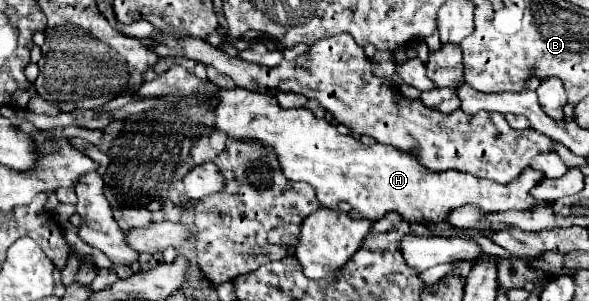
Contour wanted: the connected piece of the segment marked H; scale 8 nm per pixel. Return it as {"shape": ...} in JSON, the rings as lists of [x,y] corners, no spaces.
{"shape":[[[172,65],[164,75],[158,75],[152,81],[142,83],[140,91],[134,93],[134,97],[130,93],[124,93],[116,99],[112,99],[112,103],[108,103],[104,109],[120,109],[124,107],[128,101],[140,99],[140,97],[182,97],[188,93],[198,93],[198,95],[220,95],[220,105],[214,110],[215,125],[214,129],[224,131],[232,137],[254,137],[258,141],[262,141],[264,145],[274,147],[274,151],[278,153],[282,171],[288,179],[292,181],[304,181],[310,183],[316,189],[318,201],[320,205],[328,207],[328,209],[338,209],[340,203],[350,203],[352,205],[352,217],[354,219],[368,219],[368,221],[376,221],[382,219],[384,213],[388,211],[396,211],[400,213],[404,219],[408,221],[426,221],[426,223],[444,223],[448,221],[448,215],[454,209],[472,205],[484,213],[496,213],[496,211],[510,211],[510,209],[532,209],[536,205],[548,205],[548,201],[538,201],[530,195],[530,189],[536,187],[536,183],[540,183],[540,171],[528,169],[524,171],[524,175],[520,175],[520,179],[502,185],[502,183],[492,183],[488,179],[480,179],[474,175],[468,175],[464,171],[456,171],[456,169],[448,169],[448,171],[430,171],[424,165],[420,165],[414,157],[412,151],[400,151],[392,145],[384,145],[384,143],[374,143],[374,145],[364,145],[360,139],[354,139],[352,135],[342,135],[338,133],[336,125],[328,123],[326,119],[318,119],[312,111],[308,109],[282,109],[276,101],[274,95],[264,95],[264,93],[254,93],[254,91],[246,91],[246,89],[232,89],[232,91],[224,91],[218,89],[216,85],[212,85],[210,81],[202,83],[196,75],[192,75],[190,71],[186,71],[182,65]]]}

